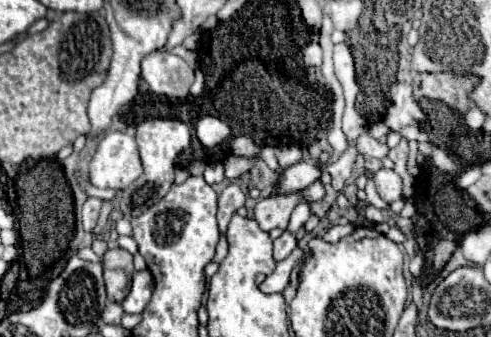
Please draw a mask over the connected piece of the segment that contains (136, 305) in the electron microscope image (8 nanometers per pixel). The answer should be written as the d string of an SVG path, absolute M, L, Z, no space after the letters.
M147 269L135 273L131 291L123 301L123 311L125 313L143 313L145 305L151 299L151 293L153 293L153 277L151 277L151 273Z

